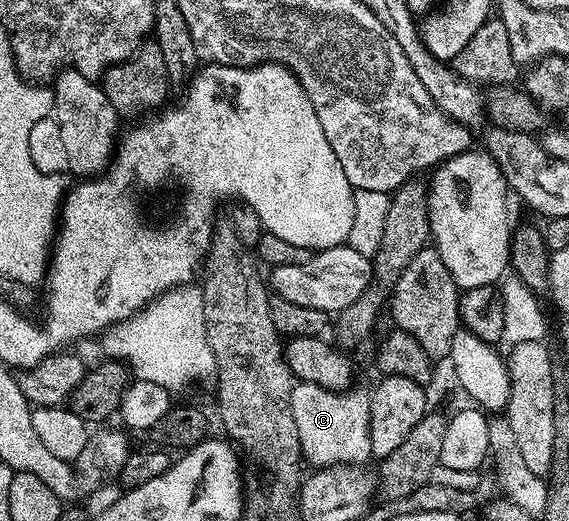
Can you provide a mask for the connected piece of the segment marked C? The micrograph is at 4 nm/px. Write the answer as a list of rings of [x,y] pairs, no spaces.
[[[294,382],[291,412],[298,430],[301,457],[310,468],[338,467],[341,463],[364,464],[370,458],[369,395],[358,389],[328,391],[315,383]]]

